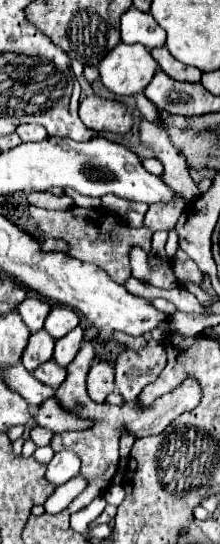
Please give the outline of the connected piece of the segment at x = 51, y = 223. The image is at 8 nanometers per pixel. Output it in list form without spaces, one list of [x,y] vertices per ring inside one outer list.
[[[178,197],[178,205],[150,205],[144,217],[144,227],[132,229],[120,221],[114,219],[112,213],[106,209],[82,209],[82,207],[72,207],[66,211],[48,211],[48,209],[38,209],[38,207],[28,207],[30,217],[36,221],[40,231],[44,233],[44,239],[56,237],[56,239],[66,239],[70,245],[68,253],[80,261],[94,263],[100,269],[104,269],[114,281],[126,281],[130,277],[130,263],[128,263],[128,249],[130,247],[142,247],[144,251],[150,251],[152,235],[156,231],[170,231],[174,229],[178,217],[182,215],[186,207],[186,201]]]

